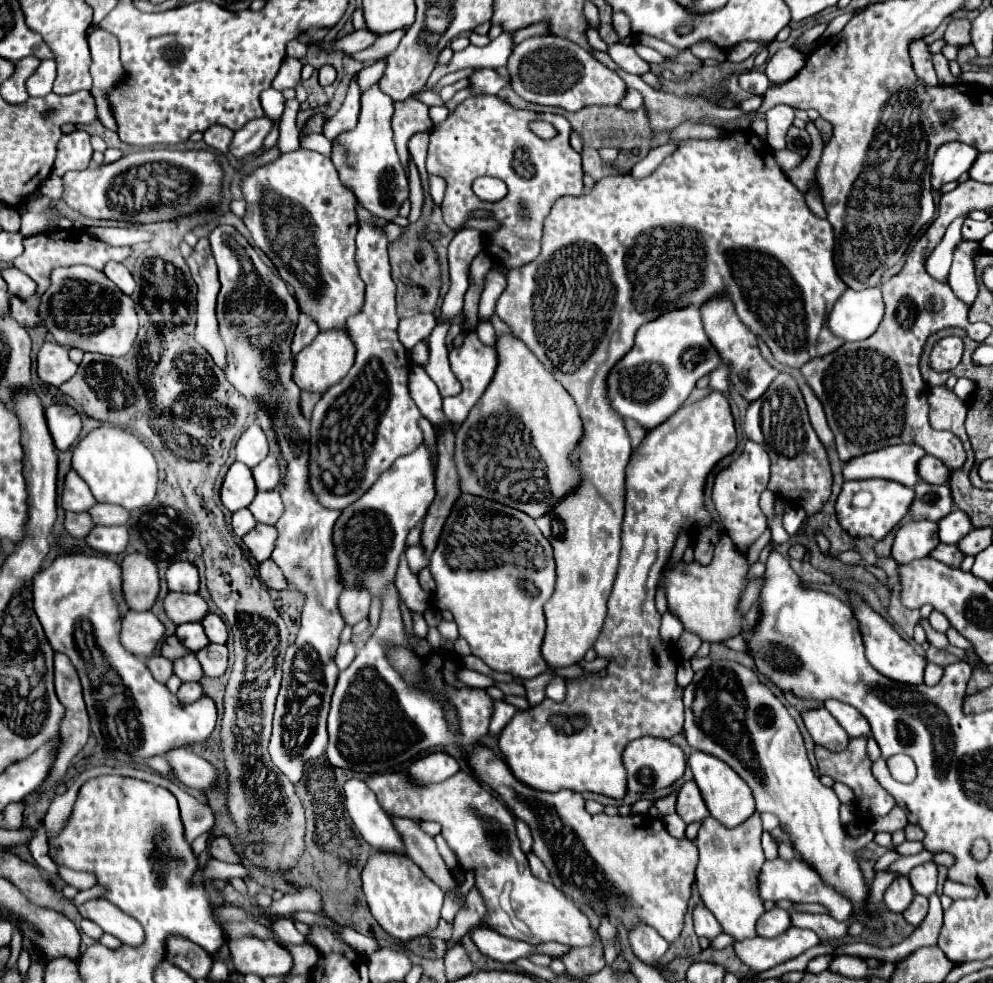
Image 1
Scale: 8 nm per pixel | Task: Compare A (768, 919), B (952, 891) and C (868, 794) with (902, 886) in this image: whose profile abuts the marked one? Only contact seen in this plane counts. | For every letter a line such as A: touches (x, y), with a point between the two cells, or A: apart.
A: apart
B: apart
C: apart

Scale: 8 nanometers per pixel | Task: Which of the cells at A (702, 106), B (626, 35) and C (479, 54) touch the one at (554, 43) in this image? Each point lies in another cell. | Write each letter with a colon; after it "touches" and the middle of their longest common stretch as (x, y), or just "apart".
A: touches (609, 68)
B: apart
C: touches (509, 55)

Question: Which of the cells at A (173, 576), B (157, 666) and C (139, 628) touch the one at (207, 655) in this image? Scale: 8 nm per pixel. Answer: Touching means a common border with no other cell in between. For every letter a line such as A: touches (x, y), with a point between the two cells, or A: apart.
A: apart
B: apart
C: apart

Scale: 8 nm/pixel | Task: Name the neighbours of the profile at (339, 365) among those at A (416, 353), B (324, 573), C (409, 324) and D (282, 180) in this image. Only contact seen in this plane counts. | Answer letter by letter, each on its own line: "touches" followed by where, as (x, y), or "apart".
A: apart
B: touches (293, 377)
C: apart
D: touches (333, 329)

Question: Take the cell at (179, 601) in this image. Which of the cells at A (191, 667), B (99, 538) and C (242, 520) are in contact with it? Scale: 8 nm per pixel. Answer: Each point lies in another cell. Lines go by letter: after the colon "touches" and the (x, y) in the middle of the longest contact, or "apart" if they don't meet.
A: apart
B: apart
C: apart

